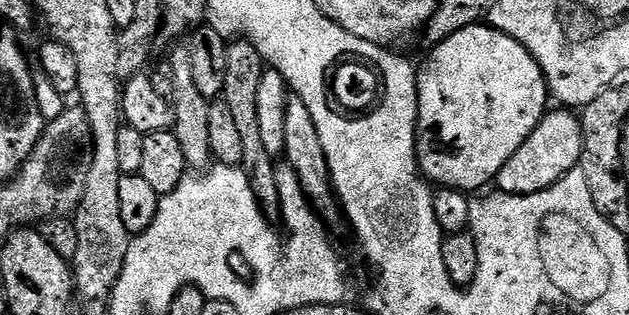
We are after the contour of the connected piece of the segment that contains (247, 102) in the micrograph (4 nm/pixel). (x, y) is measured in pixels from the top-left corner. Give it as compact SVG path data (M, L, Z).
M246 40L230 43L227 46L227 70L223 78L221 96L231 109L231 115L239 129L243 141L243 171L249 179L251 190L255 194L257 204L266 217L276 217L279 212L281 195L277 185L277 168L274 157L269 155L267 146L263 146L263 137L259 135L259 82L263 82L263 74L267 71L265 59L259 54L255 45Z

